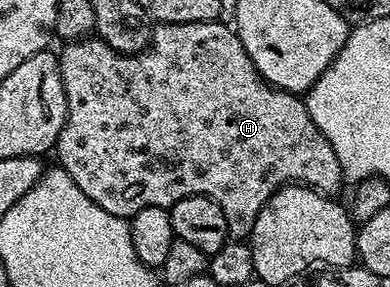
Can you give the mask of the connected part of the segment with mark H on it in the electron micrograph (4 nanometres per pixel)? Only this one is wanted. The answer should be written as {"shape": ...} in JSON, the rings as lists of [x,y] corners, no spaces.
{"shape":[[[223,21],[215,22],[166,22],[157,25],[152,32],[152,40],[147,50],[138,54],[119,54],[114,48],[110,48],[105,42],[100,41],[99,37],[89,36],[81,38],[75,42],[67,43],[63,47],[64,51],[59,51],[60,75],[62,76],[62,84],[66,92],[66,104],[68,111],[66,112],[66,124],[62,128],[62,132],[58,136],[54,147],[54,155],[58,161],[59,169],[70,176],[70,180],[74,180],[74,184],[78,184],[78,188],[82,188],[82,192],[86,192],[86,196],[90,200],[94,200],[94,204],[98,204],[98,208],[102,208],[106,212],[110,212],[114,216],[125,220],[131,220],[138,212],[142,212],[142,208],[171,208],[175,202],[182,200],[186,196],[206,196],[210,200],[214,200],[214,204],[218,204],[218,208],[222,208],[222,216],[226,216],[226,224],[228,225],[229,235],[236,240],[244,240],[249,237],[254,228],[254,220],[258,220],[258,212],[262,212],[262,208],[270,200],[270,196],[275,194],[282,186],[289,184],[303,184],[312,187],[313,190],[319,190],[325,196],[336,196],[340,190],[340,185],[345,185],[346,179],[342,168],[338,164],[338,156],[334,156],[334,148],[330,148],[330,140],[326,140],[326,136],[322,136],[322,132],[318,132],[318,124],[314,124],[314,120],[310,120],[310,112],[308,111],[308,103],[303,97],[291,94],[288,90],[278,90],[275,86],[269,86],[264,78],[256,69],[250,60],[250,56],[246,52],[246,48],[242,48],[242,40],[237,36],[235,29],[231,25],[225,24]]]}

